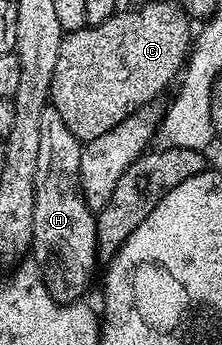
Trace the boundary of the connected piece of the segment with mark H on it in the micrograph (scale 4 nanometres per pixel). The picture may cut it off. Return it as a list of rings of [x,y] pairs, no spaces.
[[[51,104],[44,107],[40,139],[38,140],[38,168],[34,188],[34,220],[32,221],[31,257],[50,296],[56,302],[78,302],[85,297],[88,285],[96,274],[98,263],[96,243],[97,215],[82,197],[80,180],[80,151],[82,143],[73,136],[62,116]]]

